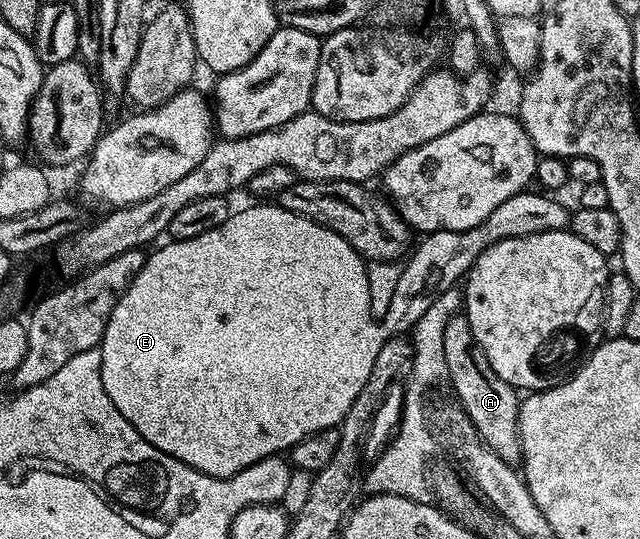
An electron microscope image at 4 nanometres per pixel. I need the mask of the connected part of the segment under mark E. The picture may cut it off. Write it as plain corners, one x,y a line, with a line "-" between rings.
280,205
249,207
246,211
234,210
229,219
223,221
223,225
219,225
219,229
211,229
211,233
199,233
199,237
178,239
166,242
166,244
166,247
159,248
154,255
150,254
146,258
143,269
131,281
131,285
115,305
115,309
111,313
111,321
107,321
107,329
101,338
101,376
103,377
103,389
107,389
107,397
111,397
111,405
115,405
115,409
119,409
119,413
123,413
123,417
127,417
127,421
131,421
134,429
147,442
155,445
155,449
183,461
183,465
187,465
199,473
219,477
220,479
231,477
235,473
247,469
247,465
255,465
255,461
260,459
288,452
299,441
303,441
320,431
325,431
328,427
337,427
341,422
341,418
347,413
347,409
351,409
351,405
355,405
355,397
359,397
363,385
367,385
367,381
371,377
371,369
375,365
375,357
379,357
377,327
373,327
373,324
378,321
378,316
371,309
371,293
367,289
367,263
362,256
357,254
357,250
347,241
343,241
343,237
339,237
339,233
335,233
307,217
291,213
286,207

